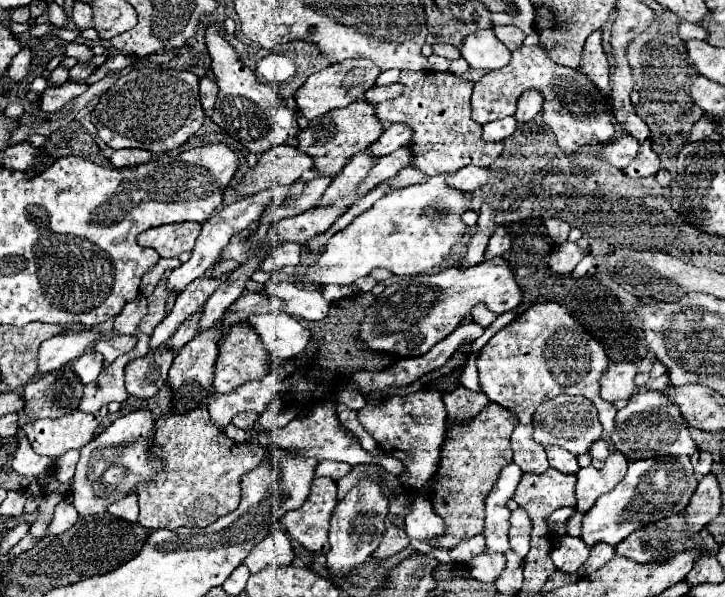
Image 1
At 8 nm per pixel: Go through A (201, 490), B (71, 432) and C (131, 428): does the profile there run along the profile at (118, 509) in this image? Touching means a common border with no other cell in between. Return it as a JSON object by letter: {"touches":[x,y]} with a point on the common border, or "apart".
{"A":{"touches":[138,506]},"B":"apart","C":{"touches":[118,500]}}

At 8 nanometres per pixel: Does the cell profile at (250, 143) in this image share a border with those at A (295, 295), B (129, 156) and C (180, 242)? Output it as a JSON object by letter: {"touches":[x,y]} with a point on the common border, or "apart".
{"A":"apart","B":"apart","C":"apart"}

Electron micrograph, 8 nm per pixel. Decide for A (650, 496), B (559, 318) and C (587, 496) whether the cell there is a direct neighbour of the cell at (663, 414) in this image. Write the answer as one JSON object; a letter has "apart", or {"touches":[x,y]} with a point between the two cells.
{"A":{"touches":[660,457]},"B":{"touches":[615,424]},"C":{"touches":[623,455]}}

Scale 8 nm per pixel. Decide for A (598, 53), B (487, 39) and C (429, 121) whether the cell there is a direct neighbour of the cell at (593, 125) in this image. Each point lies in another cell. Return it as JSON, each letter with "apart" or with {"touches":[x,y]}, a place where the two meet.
{"A":{"touches":[590,79]},"B":{"touches":[504,66]},"C":{"touches":[470,108]}}

